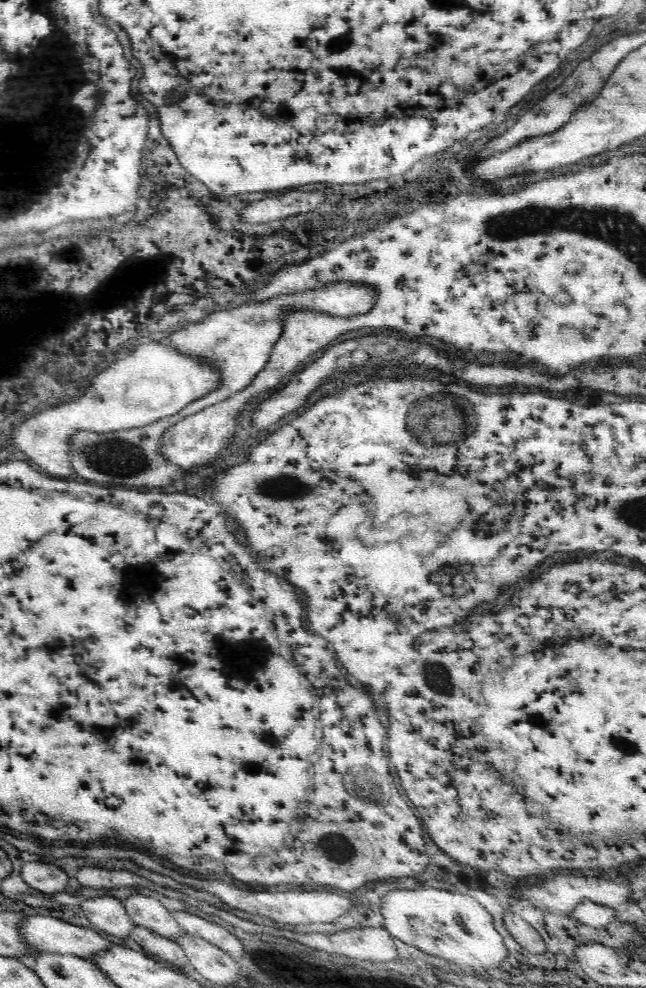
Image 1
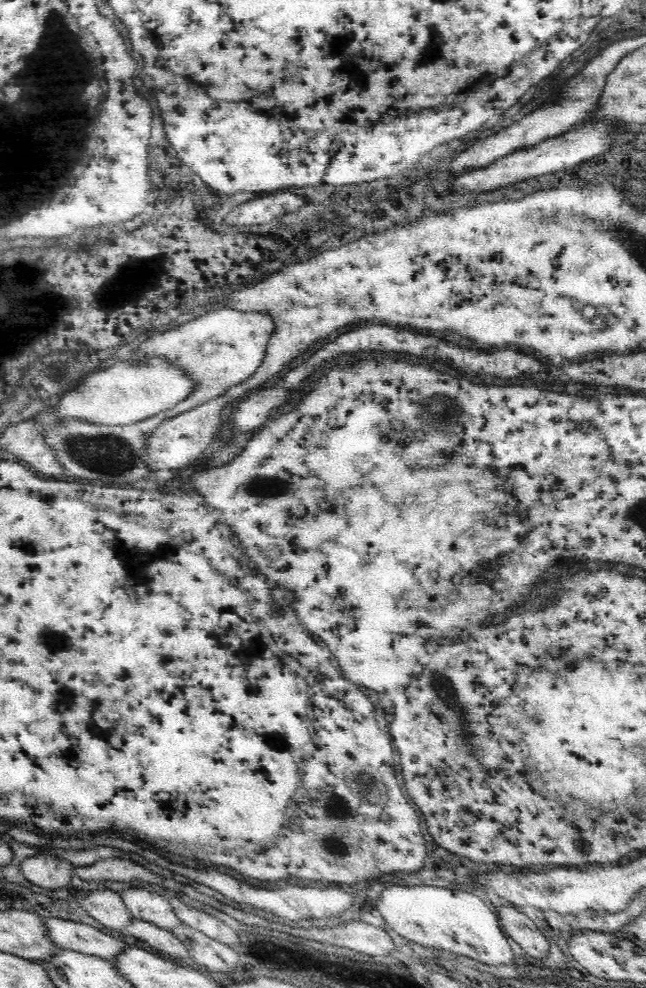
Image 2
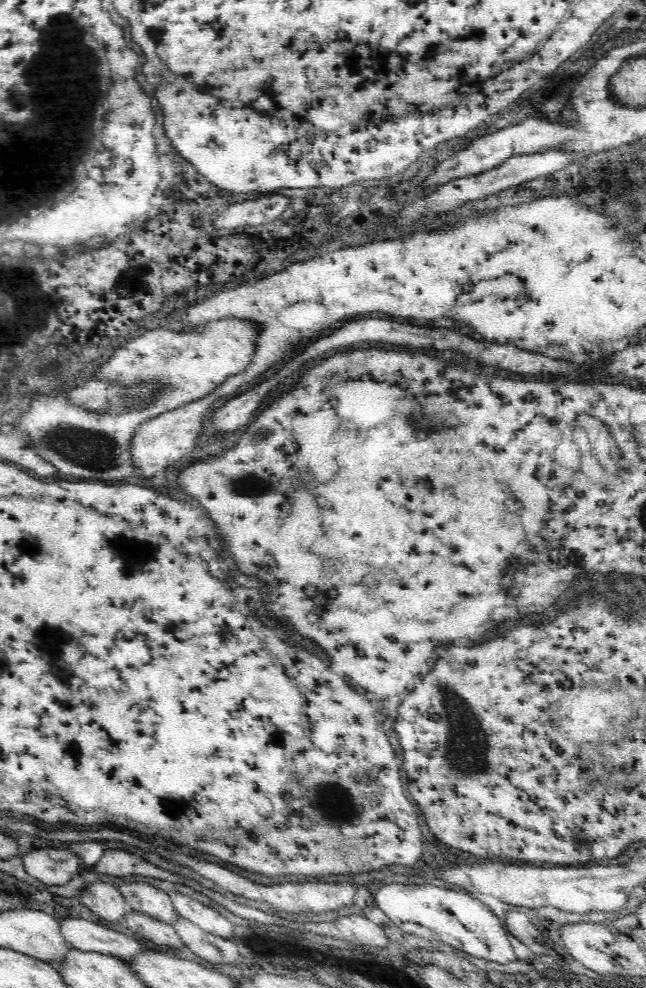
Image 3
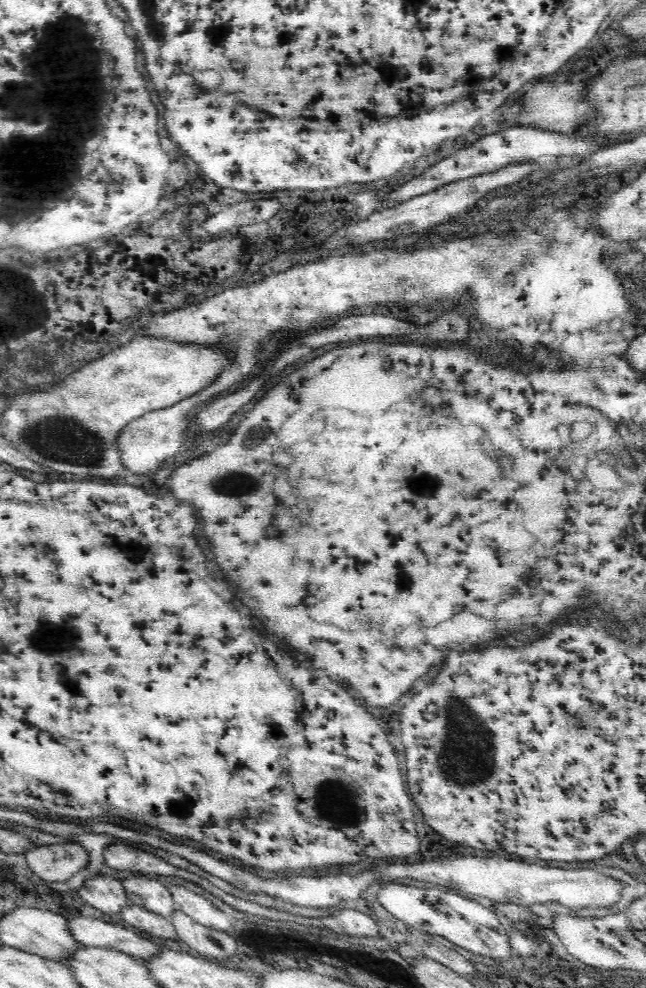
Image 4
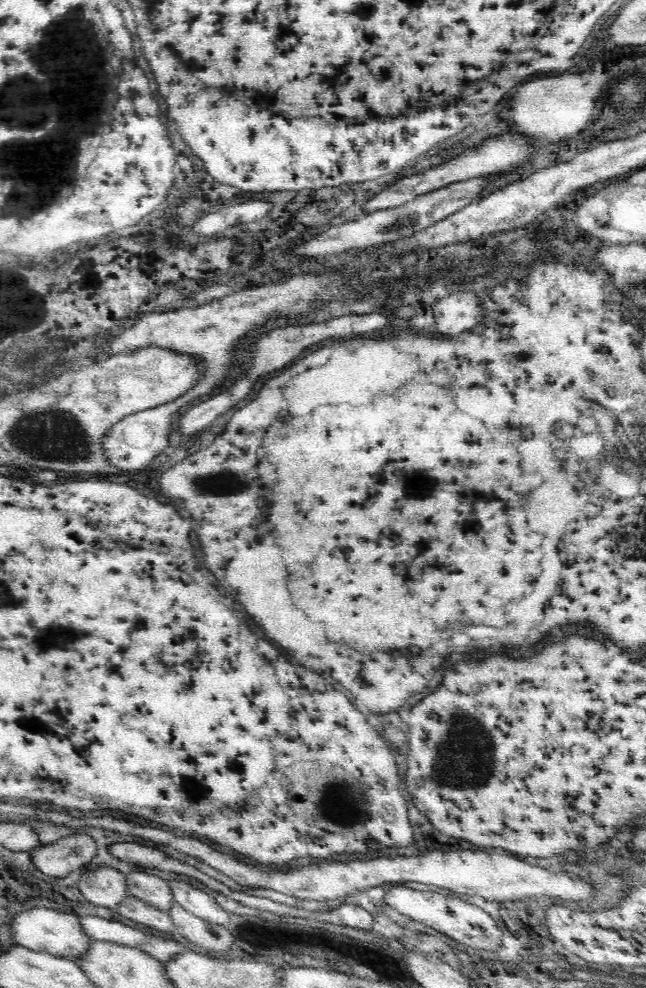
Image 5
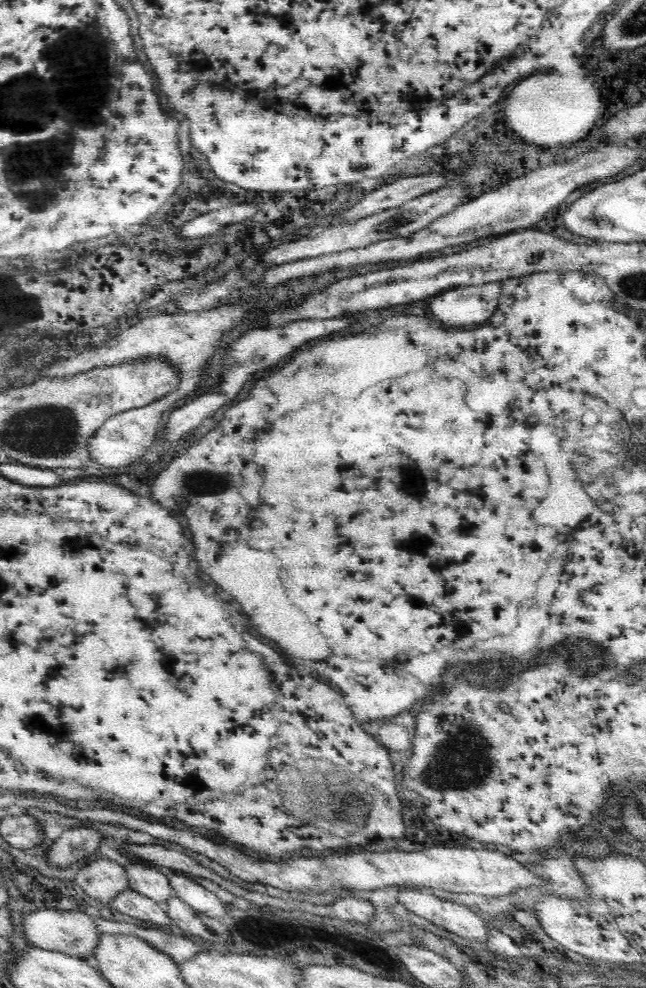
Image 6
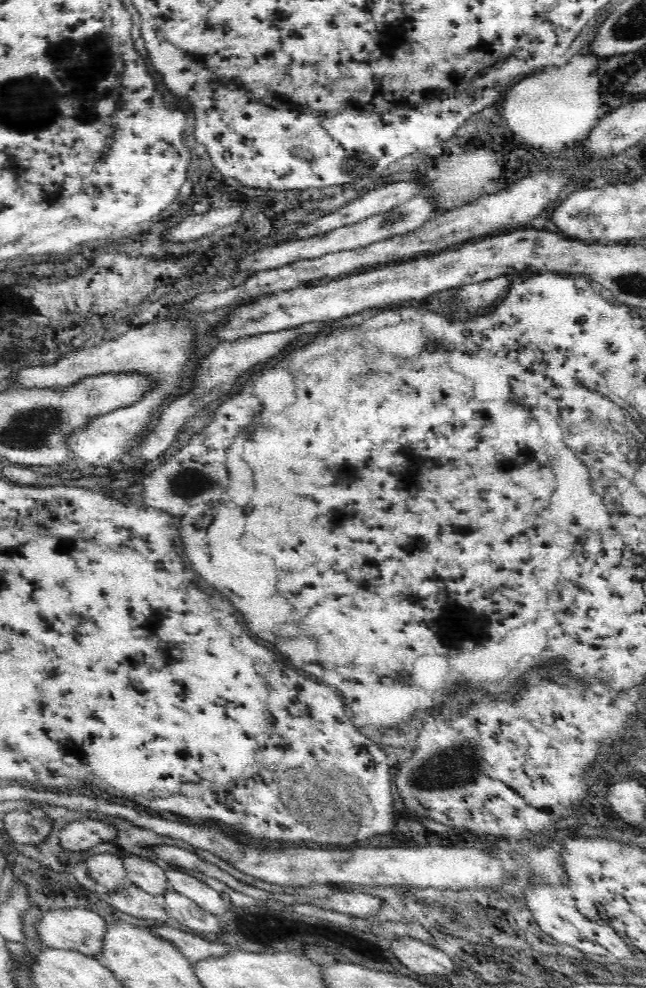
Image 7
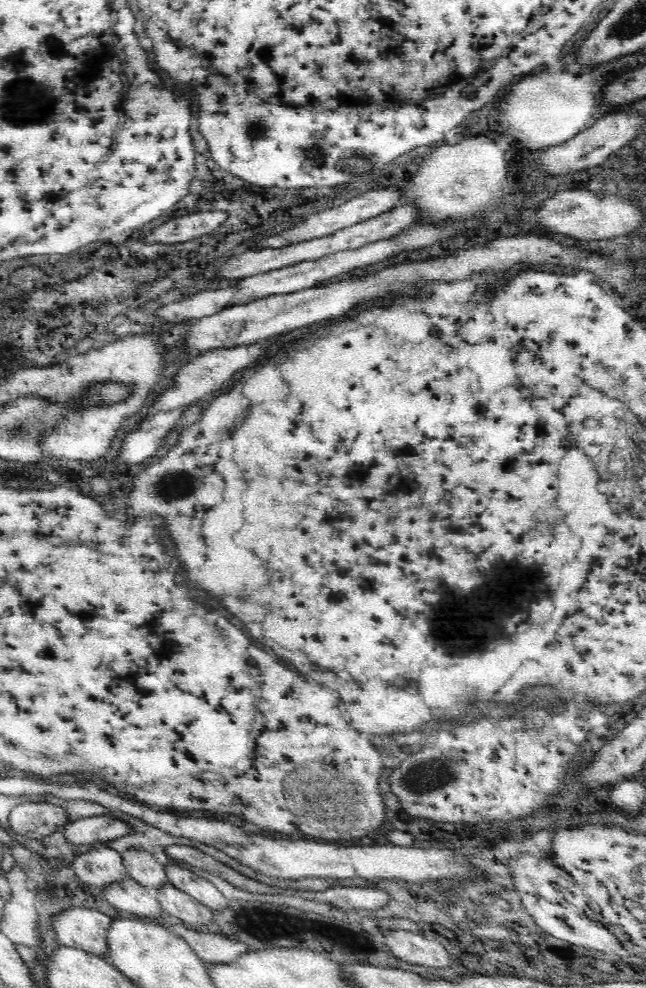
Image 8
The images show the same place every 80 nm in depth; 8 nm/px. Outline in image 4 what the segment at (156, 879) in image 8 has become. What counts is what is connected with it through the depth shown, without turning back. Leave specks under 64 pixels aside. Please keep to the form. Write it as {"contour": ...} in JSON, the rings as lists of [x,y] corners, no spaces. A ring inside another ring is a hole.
{"contour":[[[131,877],[123,881],[129,905],[136,904],[163,918],[171,918],[177,911],[176,904],[166,886],[146,877]]]}

